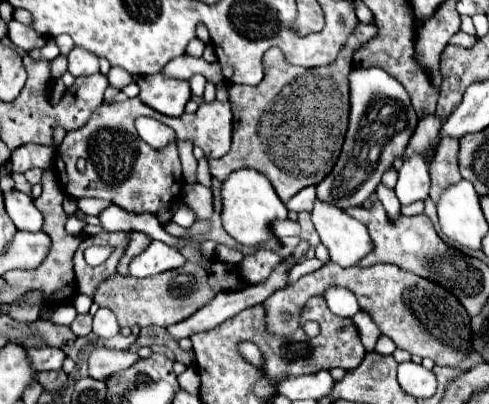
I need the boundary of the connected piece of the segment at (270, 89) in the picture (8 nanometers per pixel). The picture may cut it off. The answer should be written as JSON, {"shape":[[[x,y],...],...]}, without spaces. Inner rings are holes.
{"shape":[[[358,23],[358,29],[348,37],[336,61],[312,69],[288,65],[278,47],[268,49],[264,53],[266,77],[262,83],[256,87],[228,85],[234,113],[232,147],[220,159],[206,157],[212,177],[224,181],[236,169],[256,169],[270,179],[284,203],[304,187],[318,185],[336,165],[348,129],[348,73],[352,69],[352,55],[374,35],[374,25]]]}

